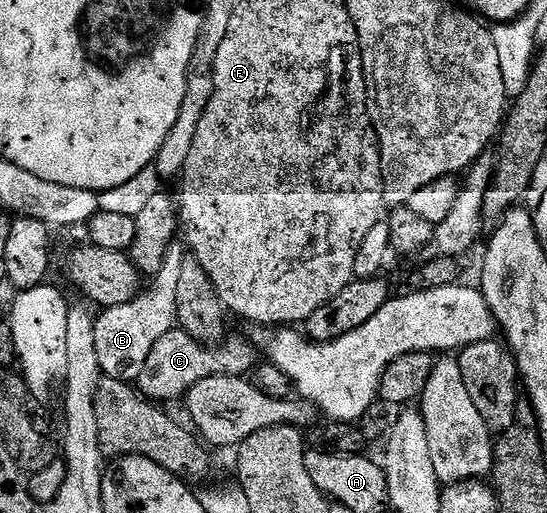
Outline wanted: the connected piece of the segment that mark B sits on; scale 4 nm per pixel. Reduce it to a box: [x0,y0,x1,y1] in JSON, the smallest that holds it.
[96,244,184,383]

